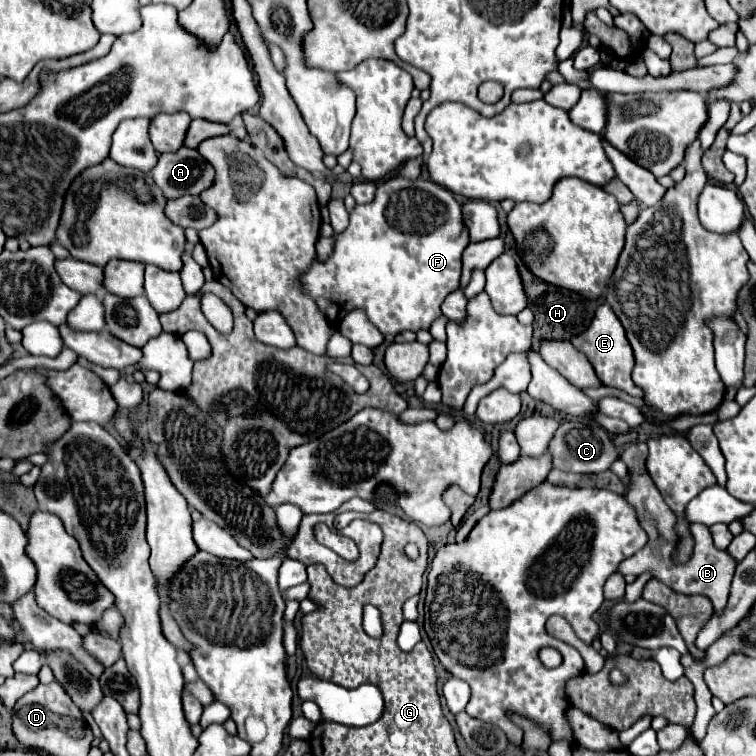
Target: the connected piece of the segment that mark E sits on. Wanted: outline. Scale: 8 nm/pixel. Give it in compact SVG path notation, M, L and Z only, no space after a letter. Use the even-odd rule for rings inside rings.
M601 304L597 308L595 318L589 324L589 328L581 336L573 336L571 342L579 352L583 352L589 358L591 366L595 368L595 374L599 376L599 380L605 386L615 386L619 390L625 390L631 396L643 396L643 390L637 388L631 380L631 370L633 370L633 364L635 364L633 350L629 346L629 340L625 336L625 330L623 330L621 322L617 320L617 316L609 308L609 304Z

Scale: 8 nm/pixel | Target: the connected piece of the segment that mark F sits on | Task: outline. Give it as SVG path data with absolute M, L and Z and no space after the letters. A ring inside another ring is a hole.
M391 178L377 186L373 202L361 206L357 204L351 210L347 230L335 234L333 252L323 262L315 258L313 266L301 272L299 284L333 326L337 326L353 308L359 308L365 310L367 320L383 336L395 336L405 330L429 330L429 326L443 316L441 304L445 296L461 288L461 254L467 244L469 234L461 220L461 206L449 190L431 180Z

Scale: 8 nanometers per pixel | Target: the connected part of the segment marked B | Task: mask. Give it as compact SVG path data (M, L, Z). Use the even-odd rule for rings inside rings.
M635 508L641 526L645 528L649 540L641 552L637 552L631 558L625 558L617 572L621 574L613 574L609 576L609 580L605 582L605 598L623 598L625 594L625 580L623 576L633 574L633 576L641 576L645 572L649 572L653 578L657 578L661 582L665 582L669 588L673 588L679 594L705 594L707 598L711 598L715 612L721 612L727 604L729 598L729 588L733 580L735 572L735 560L725 552L725 550L717 550L713 546L709 528L705 524L691 524L691 534L695 538L695 548L691 554L691 560L687 564L677 566L669 556L675 548L675 540L673 540L673 524L675 524L675 516L645 516L645 512L641 512L641 508Z

